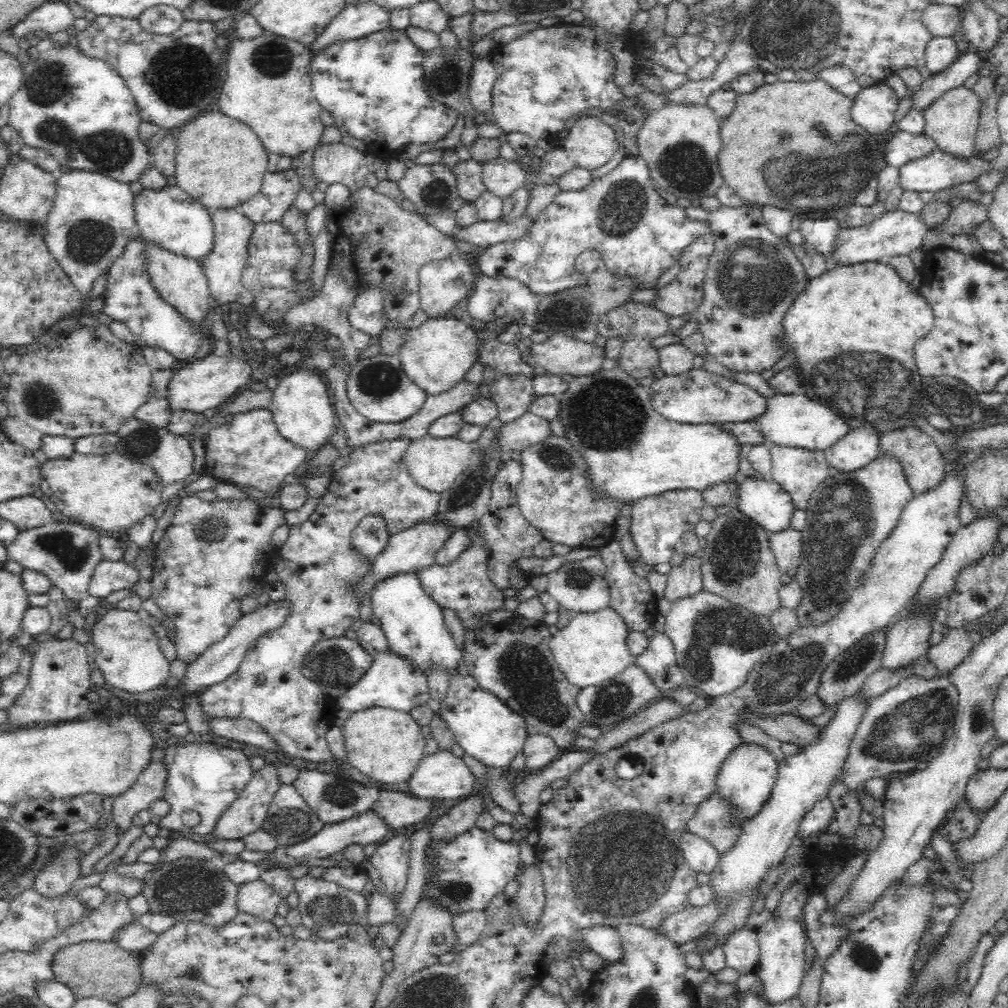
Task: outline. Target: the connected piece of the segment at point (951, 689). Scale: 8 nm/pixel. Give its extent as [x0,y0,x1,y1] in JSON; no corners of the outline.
[843,676,958,793]

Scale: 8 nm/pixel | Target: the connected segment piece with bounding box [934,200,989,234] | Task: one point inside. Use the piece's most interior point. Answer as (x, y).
(965, 216)

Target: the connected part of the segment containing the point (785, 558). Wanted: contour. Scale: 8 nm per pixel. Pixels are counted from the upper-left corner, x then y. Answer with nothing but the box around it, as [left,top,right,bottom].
[767,527,801,576]

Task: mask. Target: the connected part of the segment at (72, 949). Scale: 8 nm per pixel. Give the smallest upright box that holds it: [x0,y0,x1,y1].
[51,940,141,1004]

